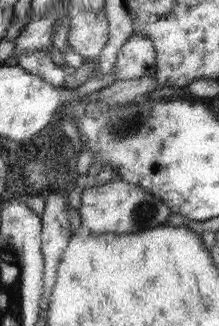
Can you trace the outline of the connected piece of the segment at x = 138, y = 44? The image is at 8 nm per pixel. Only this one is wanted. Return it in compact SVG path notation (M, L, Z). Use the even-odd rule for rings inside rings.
M133 34L118 51L114 66L115 80L139 80L154 76L158 57L151 38Z

